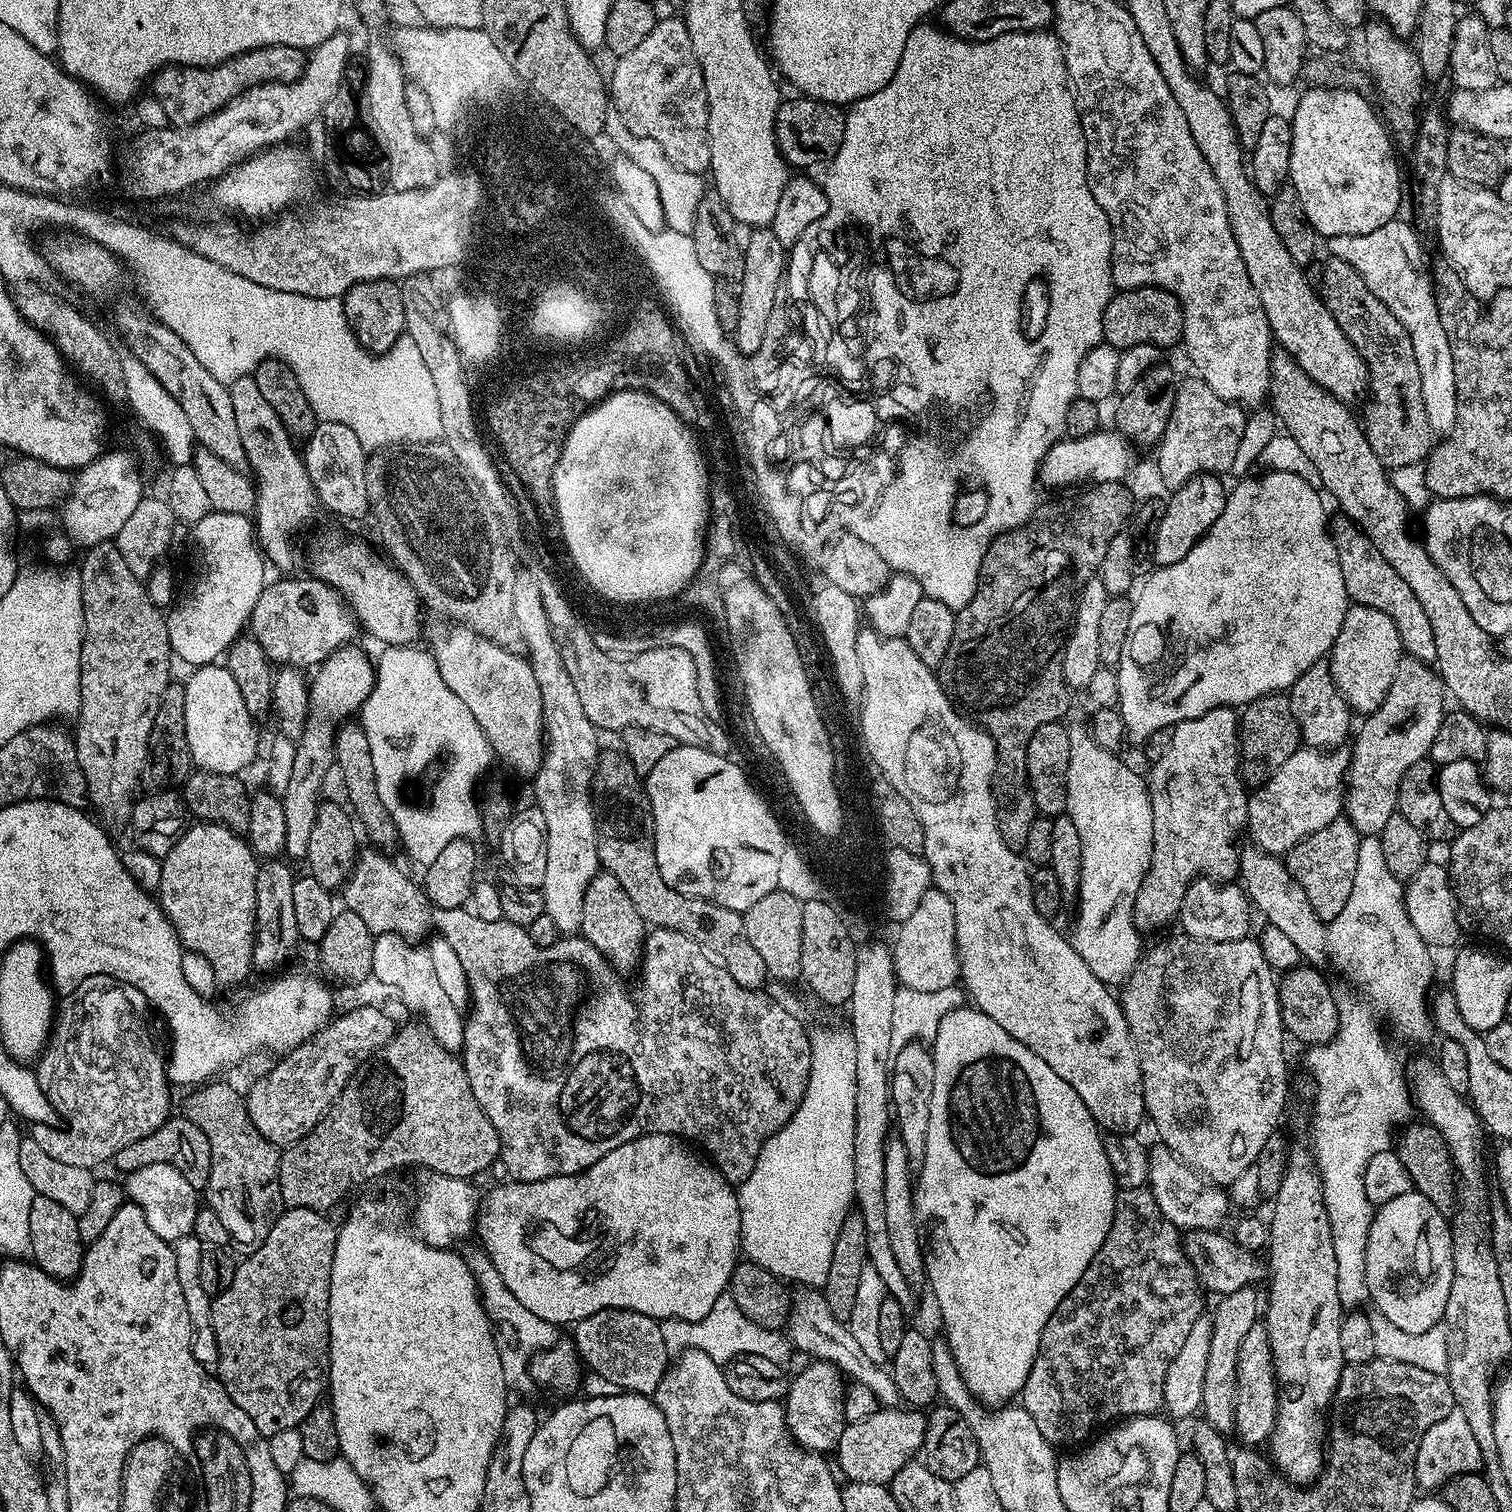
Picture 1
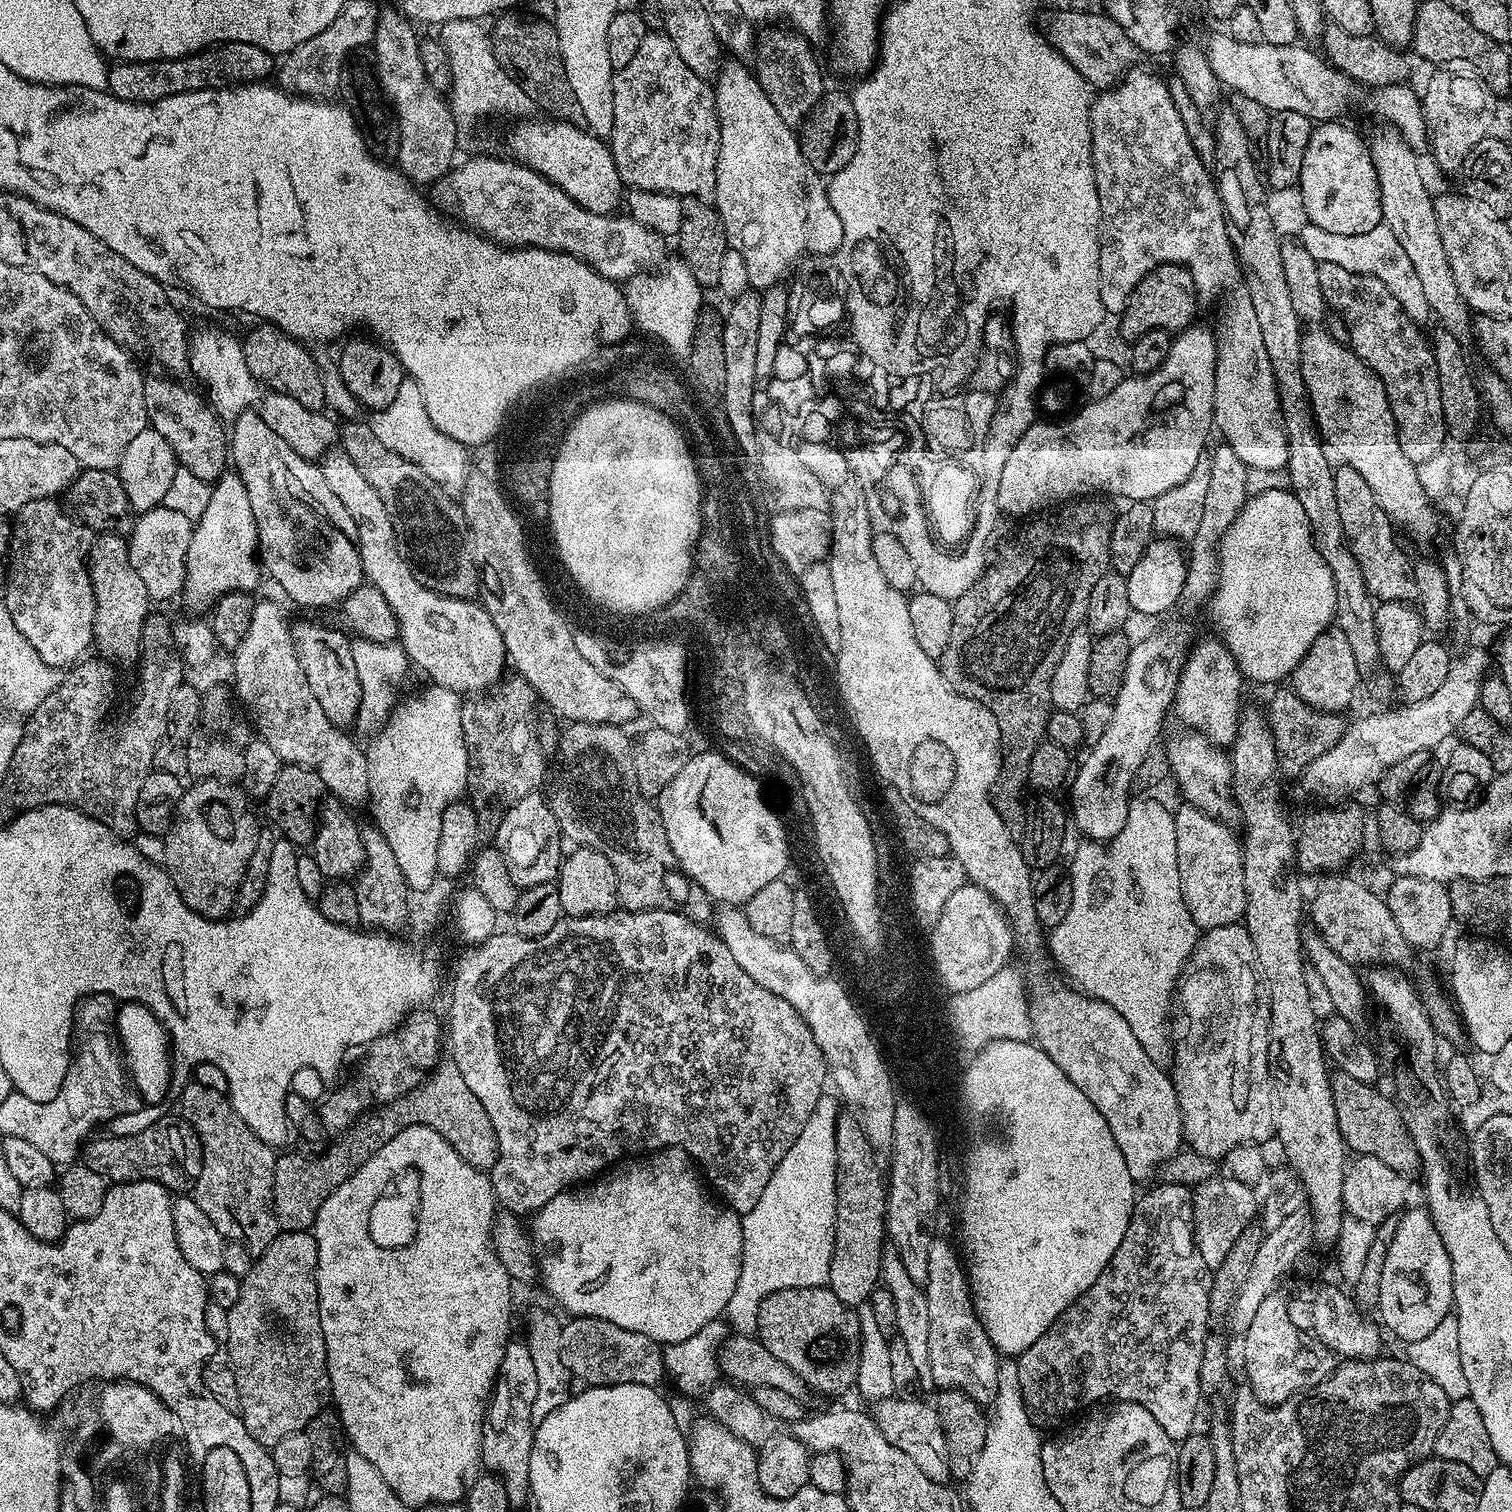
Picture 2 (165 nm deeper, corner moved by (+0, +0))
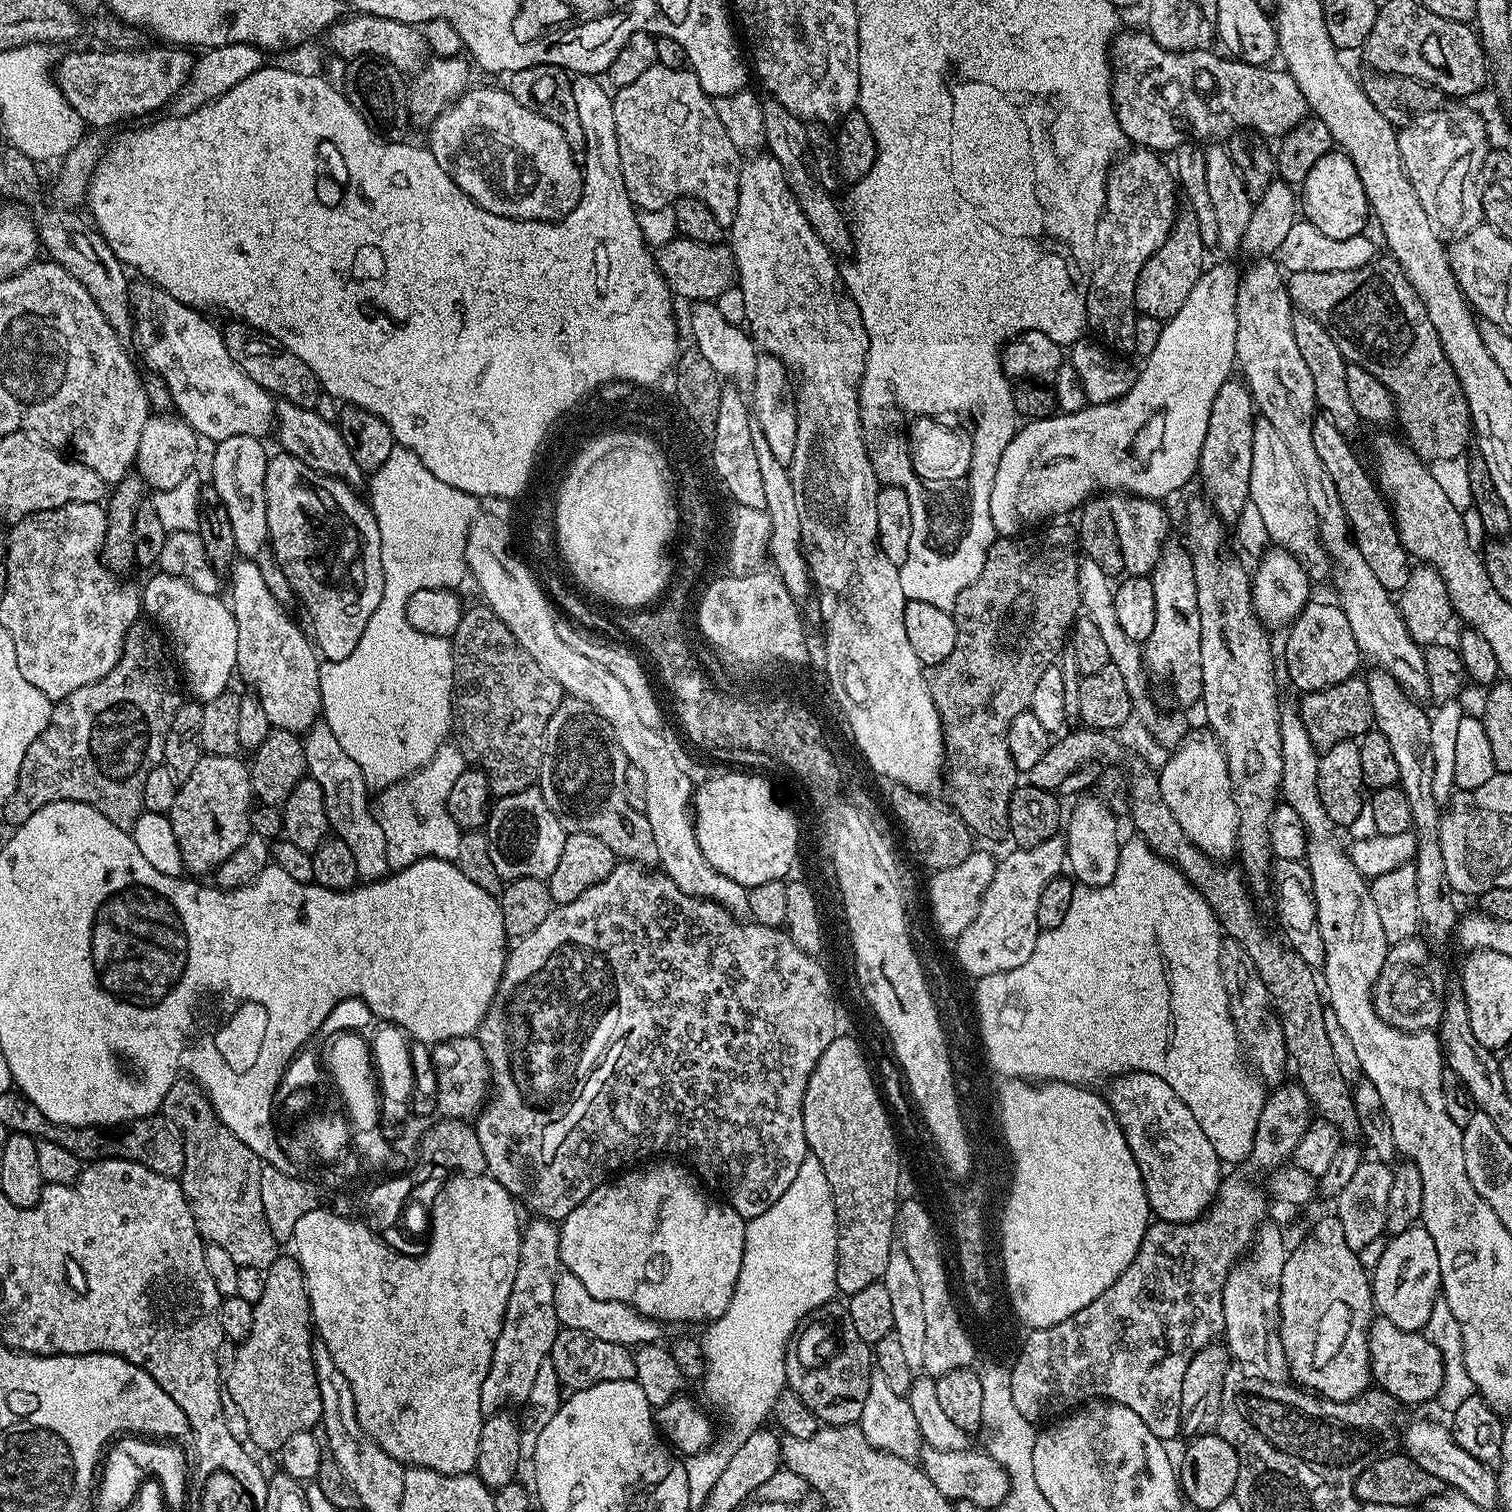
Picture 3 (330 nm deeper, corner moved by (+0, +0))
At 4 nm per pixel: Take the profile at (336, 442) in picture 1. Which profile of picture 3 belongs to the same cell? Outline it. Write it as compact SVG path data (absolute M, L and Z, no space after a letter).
M136 283L130 288L134 340L137 345L140 343L140 352L144 355L145 362L156 371L153 373L163 380L170 390L172 405L179 419L189 424L197 436L205 441L219 442L235 436L267 437L267 432L273 431L276 422L277 401L272 393L258 386L254 378L247 376L238 366L238 362L234 362L234 358L230 358L223 331L219 327L215 328L205 313L197 312L188 304L178 302L174 294L166 294L166 290L156 284Z

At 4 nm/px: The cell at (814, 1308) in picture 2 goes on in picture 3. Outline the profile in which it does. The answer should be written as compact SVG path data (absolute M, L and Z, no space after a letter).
M838 1302L824 1304L805 1320L789 1343L786 1364L789 1391L798 1394L823 1425L831 1427L859 1423L869 1394L870 1378L874 1368L871 1347L862 1342L857 1331L854 1330L847 1307L838 1304Z

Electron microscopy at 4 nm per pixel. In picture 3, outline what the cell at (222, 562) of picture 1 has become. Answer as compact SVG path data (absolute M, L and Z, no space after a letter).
M235 436L219 441L212 452L211 487L218 490L218 498L226 502L226 514L230 514L230 526L234 526L234 542L237 553L244 558L255 558L268 544L266 526L266 466L270 452L264 449L265 441L255 436Z

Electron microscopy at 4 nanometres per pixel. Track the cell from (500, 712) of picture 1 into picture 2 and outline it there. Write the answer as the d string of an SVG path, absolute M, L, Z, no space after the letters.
M337 446L331 452L327 452L319 467L330 485L330 490L338 494L342 506L346 506L350 518L354 518L356 545L362 558L364 579L379 590L382 598L386 598L386 602L390 602L390 610L394 610L400 627L398 643L408 655L409 661L415 667L417 664L437 688L448 688L457 694L483 694L494 689L505 675L506 653L502 634L498 634L498 626L494 626L494 618L490 618L483 603L472 598L459 600L453 596L443 596L422 583L400 552L394 526L390 522L390 514L386 514L386 502L378 498L378 490L374 490L374 486L366 482L362 470L358 470L358 466L350 462L350 454L346 454L343 448Z

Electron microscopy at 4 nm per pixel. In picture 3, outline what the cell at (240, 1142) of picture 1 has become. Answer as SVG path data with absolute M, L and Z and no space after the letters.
M177 1078L174 1086L166 1090L162 1115L170 1122L174 1122L174 1126L178 1126L184 1139L186 1166L178 1179L180 1189L186 1194L190 1214L194 1214L194 1222L198 1226L201 1238L208 1244L226 1250L226 1254L234 1258L239 1268L267 1270L277 1256L281 1255L282 1248L274 1238L274 1234L270 1234L270 1226L262 1210L262 1174L260 1173L262 1162L254 1154L254 1150L250 1150L250 1146L246 1146L242 1138L238 1138L225 1126L222 1118L218 1118L204 1089L191 1078Z

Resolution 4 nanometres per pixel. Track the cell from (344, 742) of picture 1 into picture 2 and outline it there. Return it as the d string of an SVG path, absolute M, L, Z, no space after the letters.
M293 619L290 627L298 666L302 666L302 674L306 674L306 682L310 690L314 690L314 698L318 698L318 706L322 706L326 718L339 728L355 725L356 711L360 708L360 683L352 657L353 641L339 627L326 628L312 620Z

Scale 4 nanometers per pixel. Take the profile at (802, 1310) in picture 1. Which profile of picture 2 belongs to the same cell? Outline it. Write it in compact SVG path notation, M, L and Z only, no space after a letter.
M889 1398L879 1401L873 1408L876 1409L871 1409L870 1415L876 1421L882 1438L886 1438L890 1446L898 1446L902 1454L914 1458L914 1466L918 1466L918 1470L922 1470L926 1478L939 1484L948 1484L952 1475L950 1458L946 1438L942 1434L942 1422L938 1418L935 1407L929 1401L927 1404L924 1398L914 1400Z

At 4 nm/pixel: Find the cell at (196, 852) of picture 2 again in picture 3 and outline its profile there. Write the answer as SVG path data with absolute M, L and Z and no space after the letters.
M201 755L198 766L190 778L179 781L174 806L166 815L178 838L178 850L182 850L182 862L192 874L215 873L216 867L250 835L248 811L252 805L252 773L249 765L235 756Z

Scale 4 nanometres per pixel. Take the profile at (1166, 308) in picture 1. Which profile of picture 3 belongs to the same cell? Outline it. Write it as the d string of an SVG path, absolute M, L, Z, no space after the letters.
M1184 214L1172 225L1170 234L1162 246L1148 259L1146 266L1142 266L1142 274L1138 274L1136 283L1136 310L1141 316L1158 318L1168 321L1171 316L1182 310L1190 290L1194 290L1194 282L1206 267L1204 261L1206 245L1202 242L1198 222L1191 214Z

